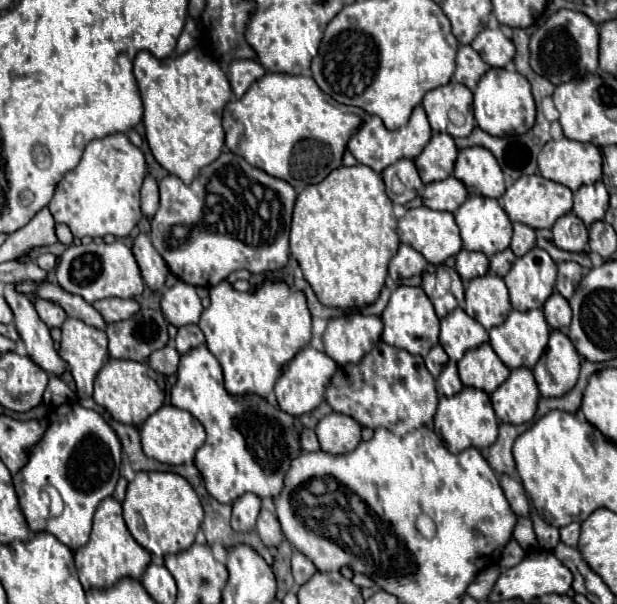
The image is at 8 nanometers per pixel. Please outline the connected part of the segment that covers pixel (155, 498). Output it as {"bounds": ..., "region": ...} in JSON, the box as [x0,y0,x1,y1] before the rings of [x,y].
{"bounds":[123,473,203,559],"region":[[[137,473],[127,487],[123,501],[123,519],[133,539],[143,545],[153,557],[161,559],[169,553],[189,549],[203,521],[203,507],[193,487],[175,473]]]}

